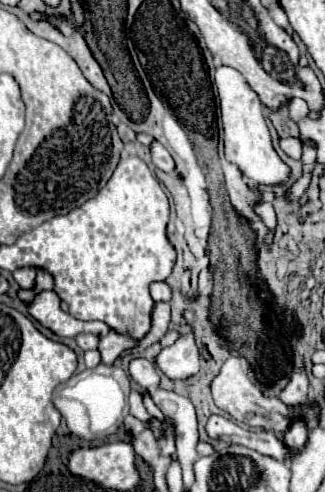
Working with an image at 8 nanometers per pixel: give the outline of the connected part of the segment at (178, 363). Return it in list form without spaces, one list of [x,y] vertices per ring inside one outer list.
[[[193,334],[181,336],[175,344],[163,348],[157,356],[159,370],[171,380],[185,380],[199,372],[199,350]]]

